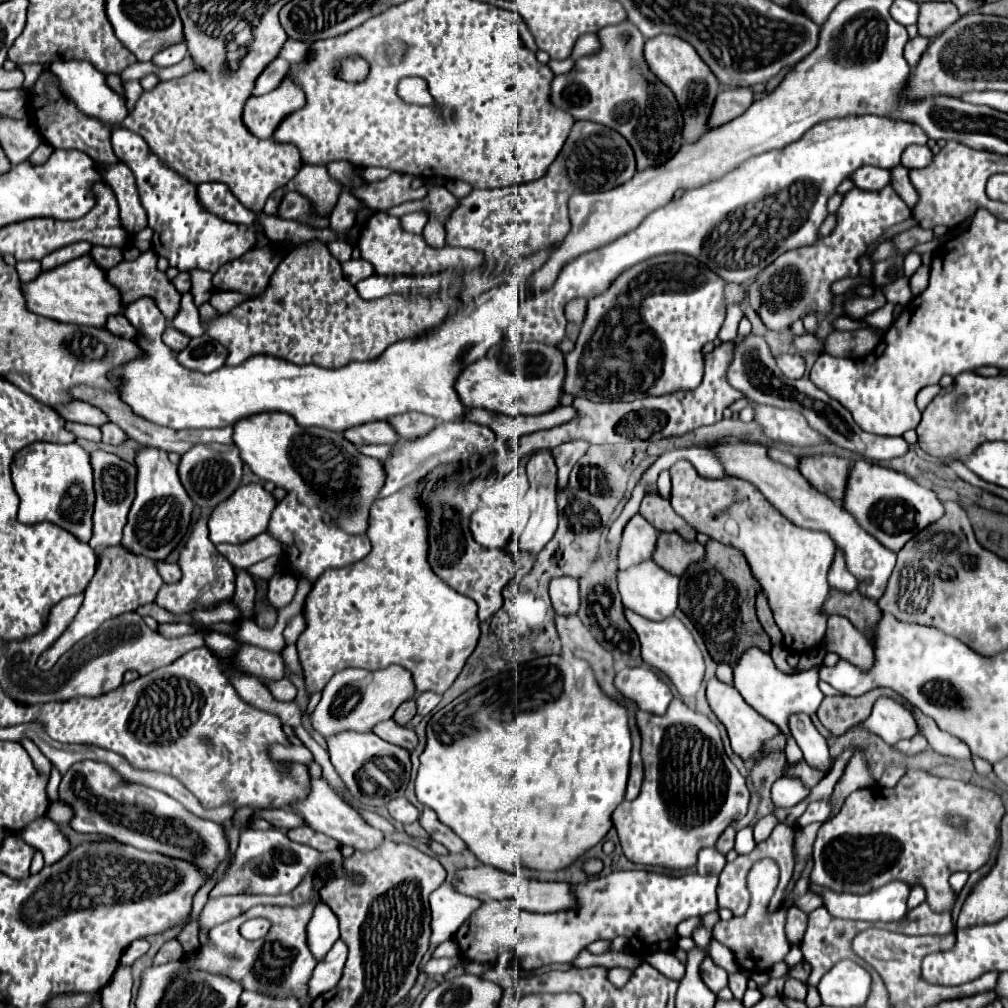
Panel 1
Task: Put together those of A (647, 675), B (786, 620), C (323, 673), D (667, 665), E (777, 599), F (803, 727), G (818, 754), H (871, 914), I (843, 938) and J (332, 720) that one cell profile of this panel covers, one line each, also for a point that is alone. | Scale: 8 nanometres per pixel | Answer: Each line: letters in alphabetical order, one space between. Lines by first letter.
A
B E
C
D
F G
H
I
J

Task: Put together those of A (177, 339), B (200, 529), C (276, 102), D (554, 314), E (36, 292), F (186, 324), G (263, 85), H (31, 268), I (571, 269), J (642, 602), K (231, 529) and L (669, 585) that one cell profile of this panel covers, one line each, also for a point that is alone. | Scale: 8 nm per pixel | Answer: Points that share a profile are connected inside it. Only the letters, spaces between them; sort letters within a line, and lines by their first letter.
A
B
C
D I
E
F
G
H
J L
K

